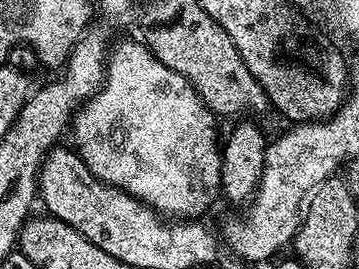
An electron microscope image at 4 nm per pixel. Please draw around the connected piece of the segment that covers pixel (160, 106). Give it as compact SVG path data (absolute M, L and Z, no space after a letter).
M124 41L120 46L113 48L108 54L108 64L106 66L106 76L103 85L76 110L70 126L71 136L76 136L74 148L80 157L86 163L86 167L90 167L90 171L100 181L104 181L107 185L112 185L115 189L120 189L124 193L137 197L144 205L149 205L151 209L163 215L168 219L200 219L205 215L204 212L212 205L216 193L221 192L220 187L220 159L222 156L222 137L216 134L217 114L209 109L207 103L200 98L200 92L193 87L187 77L181 75L178 71L174 71L170 67L163 65L158 60L155 53L147 44L139 45L136 41Z

